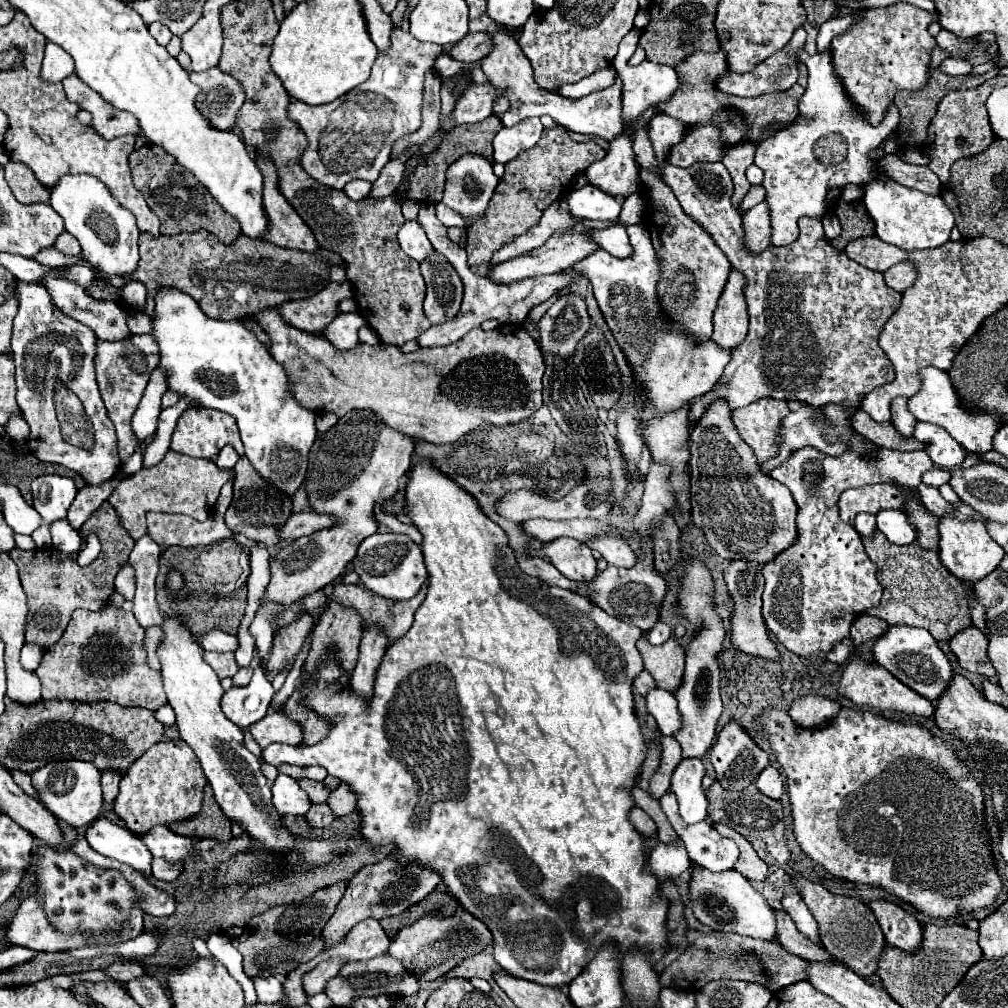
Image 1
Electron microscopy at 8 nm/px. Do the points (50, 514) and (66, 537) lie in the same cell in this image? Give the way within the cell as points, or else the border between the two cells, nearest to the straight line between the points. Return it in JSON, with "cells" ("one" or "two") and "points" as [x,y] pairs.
{"cells":"two","points":[[53,546],[51,526],[53,526],[55,522],[61,521],[62,519],[66,518]]}

